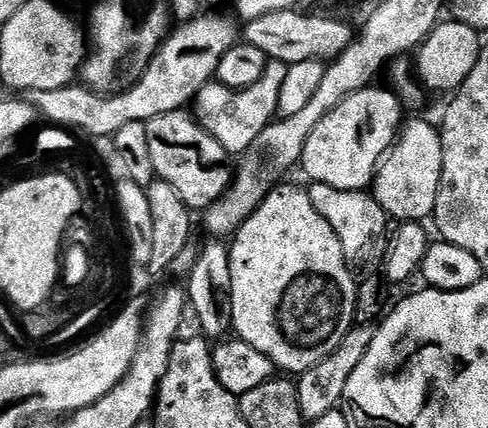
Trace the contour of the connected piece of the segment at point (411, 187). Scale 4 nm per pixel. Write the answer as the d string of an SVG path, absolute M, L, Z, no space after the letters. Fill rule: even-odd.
M408 119L402 125L401 131L391 151L383 157L373 181L373 195L395 222L423 222L434 213L437 202L437 190L441 182L441 166L443 165L443 138L438 127L435 128L427 120Z

